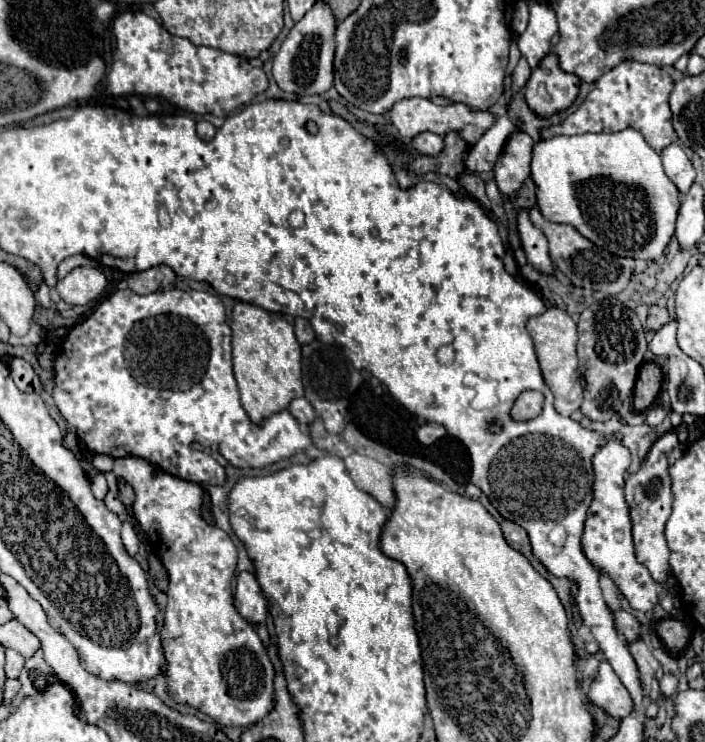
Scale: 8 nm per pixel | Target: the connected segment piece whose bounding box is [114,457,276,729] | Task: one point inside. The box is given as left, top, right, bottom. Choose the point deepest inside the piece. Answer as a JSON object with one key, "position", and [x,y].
{"position":[201,628]}

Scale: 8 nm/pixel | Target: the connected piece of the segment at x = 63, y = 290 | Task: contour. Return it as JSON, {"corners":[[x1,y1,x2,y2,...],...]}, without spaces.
{"corners":[[76,267,58,281,56,291,70,305,86,305,100,297,106,283,108,281,102,271,92,267]]}

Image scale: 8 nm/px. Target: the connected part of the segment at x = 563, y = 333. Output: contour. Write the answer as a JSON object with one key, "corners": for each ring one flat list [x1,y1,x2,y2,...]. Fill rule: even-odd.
{"corners":[[550,307,542,315,530,317,526,327,528,327,528,333,530,333,534,347,536,347,542,377,554,395,554,409,560,415,568,417,570,413,574,413,582,405,582,383,580,383,580,373,576,373,578,371,577,325,566,311,562,311,558,307]]}

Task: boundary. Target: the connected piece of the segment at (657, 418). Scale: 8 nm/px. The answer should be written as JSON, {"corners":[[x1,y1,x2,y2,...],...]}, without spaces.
{"corners":[[652,407,650,411,648,411,648,419,646,419,646,425,650,425,650,427,656,427,656,425,660,425,662,421,664,421,664,417,666,417,666,409,664,407]]}

